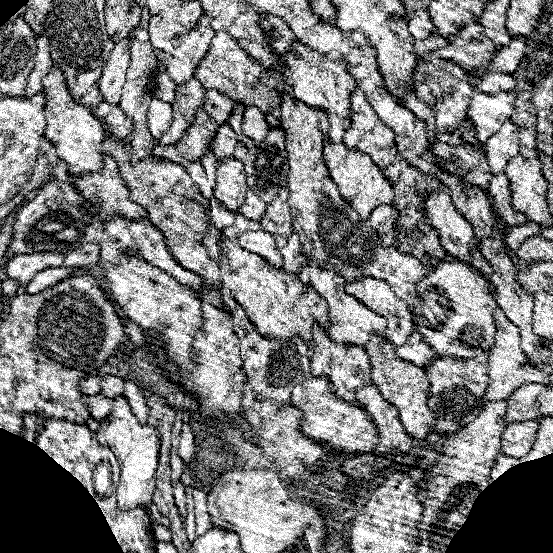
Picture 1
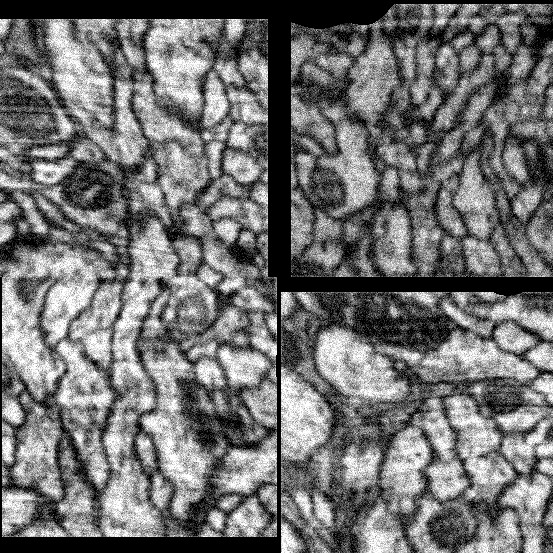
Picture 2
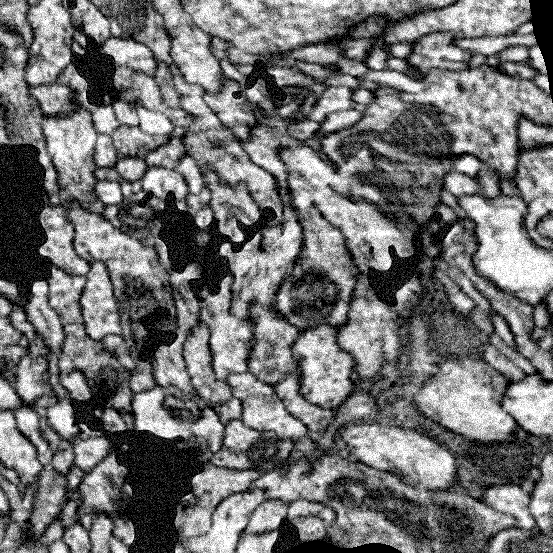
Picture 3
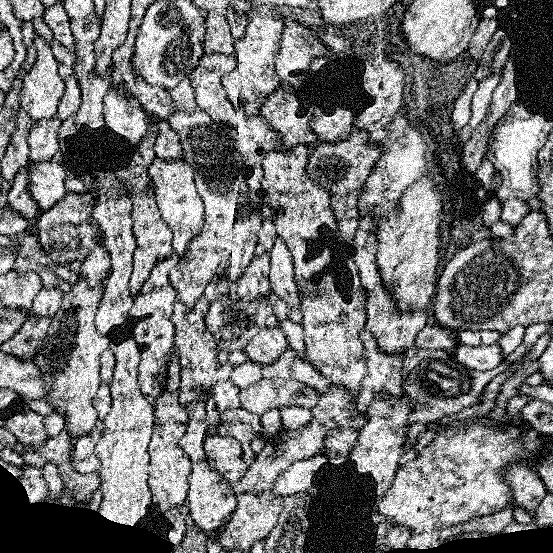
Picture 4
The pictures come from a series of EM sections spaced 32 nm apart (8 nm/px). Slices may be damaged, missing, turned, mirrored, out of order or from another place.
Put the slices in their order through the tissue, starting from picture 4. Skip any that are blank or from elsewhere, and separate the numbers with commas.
4, 2, 1, 3

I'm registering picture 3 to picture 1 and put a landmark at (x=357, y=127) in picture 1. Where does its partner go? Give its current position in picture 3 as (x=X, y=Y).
(x=66, y=278)

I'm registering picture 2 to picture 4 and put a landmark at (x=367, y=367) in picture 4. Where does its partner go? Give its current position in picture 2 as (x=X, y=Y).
(x=156, y=178)

